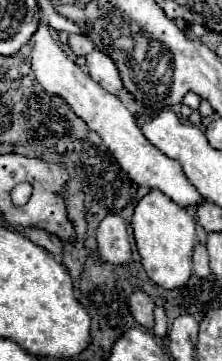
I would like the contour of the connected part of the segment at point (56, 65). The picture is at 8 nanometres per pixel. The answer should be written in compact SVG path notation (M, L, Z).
M44 17L40 19L40 25L36 33L28 41L32 45L30 53L30 65L36 81L44 87L46 93L58 95L68 103L68 107L94 131L100 135L104 145L108 147L108 153L120 163L120 167L130 175L130 179L138 185L160 189L168 199L178 203L180 207L196 207L204 203L206 199L198 193L198 189L188 181L188 177L182 171L182 165L170 157L166 157L162 151L158 151L150 141L140 133L140 127L134 121L134 115L124 107L124 103L102 89L82 67L72 63L72 59L66 55L62 45L54 41L48 23Z

